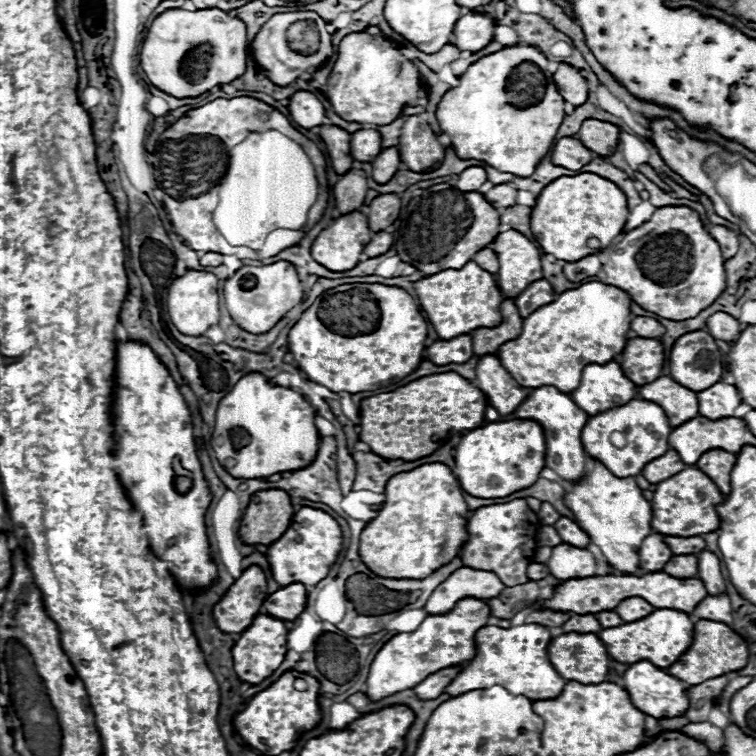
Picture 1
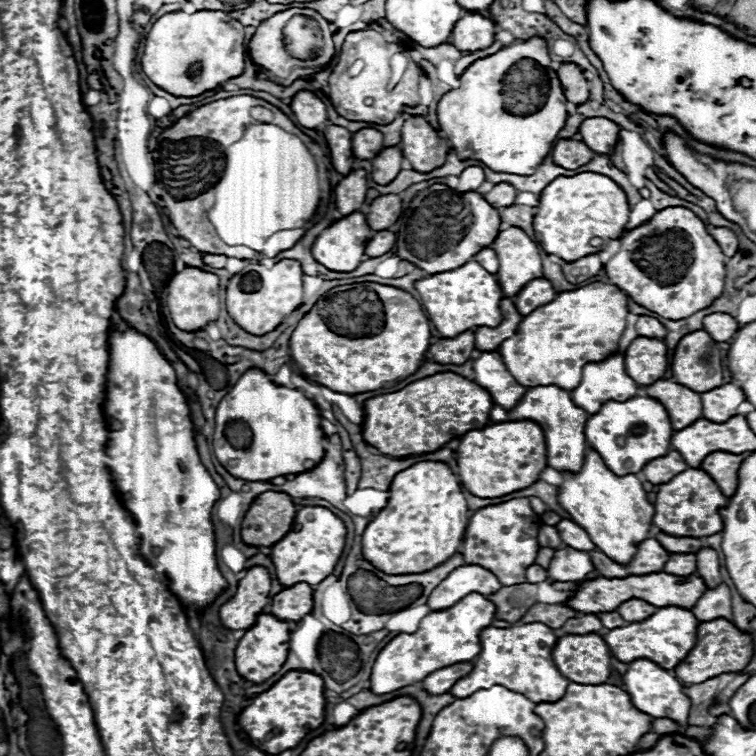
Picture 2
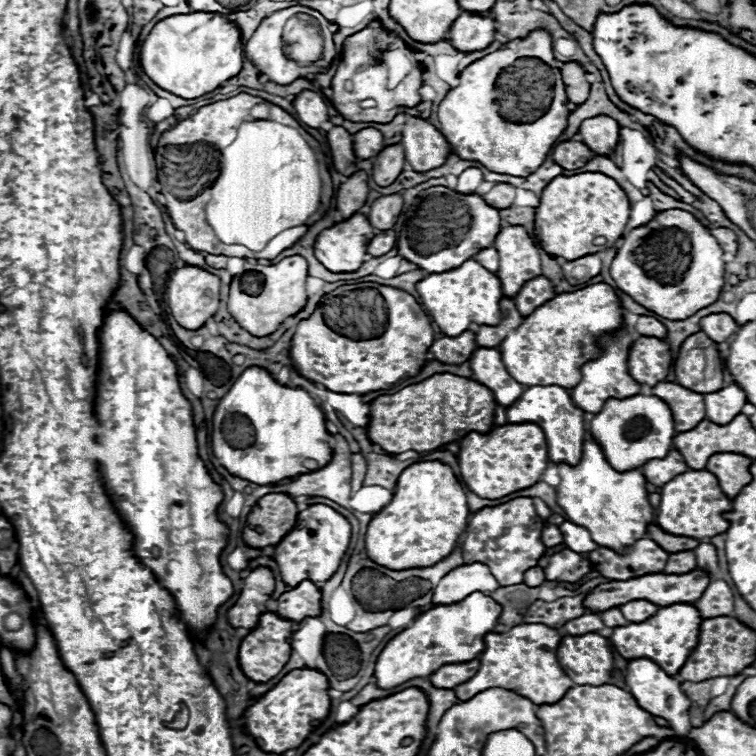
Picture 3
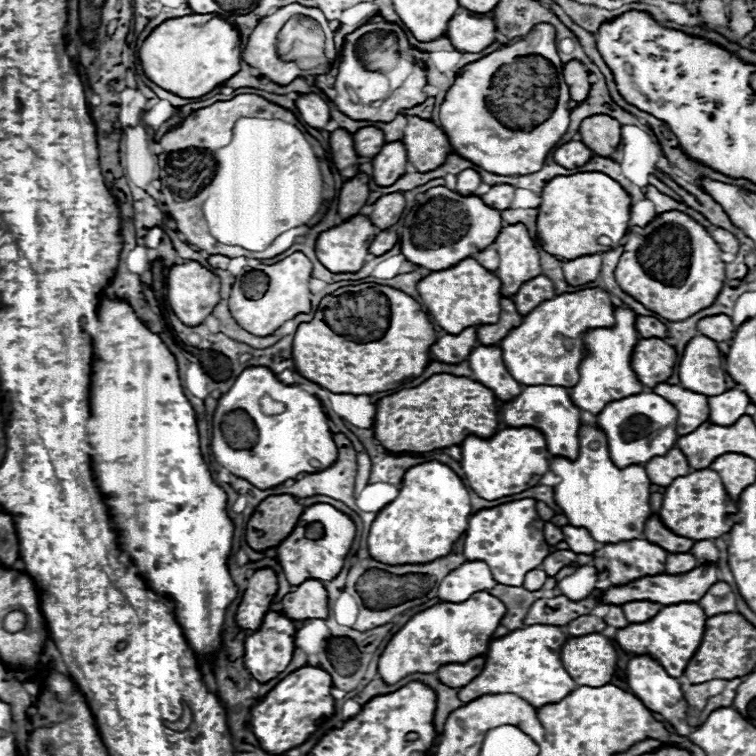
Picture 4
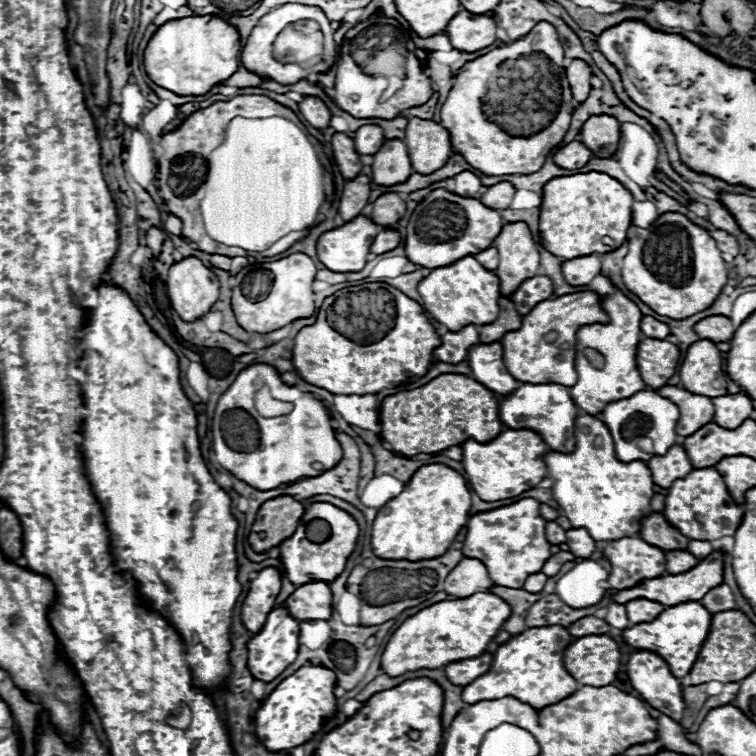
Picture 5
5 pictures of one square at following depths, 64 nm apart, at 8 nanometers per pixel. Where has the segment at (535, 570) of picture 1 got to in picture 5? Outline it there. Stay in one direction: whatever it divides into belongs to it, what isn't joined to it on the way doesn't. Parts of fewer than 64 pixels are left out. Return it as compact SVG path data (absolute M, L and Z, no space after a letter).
M538 572L538 574L530 574L530 576L526 578L526 582L524 582L524 590L526 590L526 592L532 592L532 594L542 592L546 580L548 580L548 576L542 574L542 572Z

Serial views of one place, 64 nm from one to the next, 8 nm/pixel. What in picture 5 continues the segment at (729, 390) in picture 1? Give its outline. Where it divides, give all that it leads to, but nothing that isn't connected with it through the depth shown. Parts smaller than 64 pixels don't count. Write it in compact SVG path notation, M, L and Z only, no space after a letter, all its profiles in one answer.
M746 394L716 396L712 398L712 404L714 404L714 422L728 430L740 426L754 410L754 402Z

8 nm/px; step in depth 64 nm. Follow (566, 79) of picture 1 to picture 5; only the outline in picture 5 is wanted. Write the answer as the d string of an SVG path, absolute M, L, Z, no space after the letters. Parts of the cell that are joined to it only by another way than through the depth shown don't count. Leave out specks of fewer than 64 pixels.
M572 60L566 66L566 76L568 76L568 82L572 86L572 96L578 102L584 102L588 98L590 90L592 90L592 86L590 86L590 78L592 78L590 66L584 60Z

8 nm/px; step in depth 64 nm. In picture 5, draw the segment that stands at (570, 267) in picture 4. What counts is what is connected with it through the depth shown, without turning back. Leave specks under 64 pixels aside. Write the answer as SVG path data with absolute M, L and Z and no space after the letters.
M596 254L562 262L562 276L570 286L586 286L598 274L600 274L600 260Z

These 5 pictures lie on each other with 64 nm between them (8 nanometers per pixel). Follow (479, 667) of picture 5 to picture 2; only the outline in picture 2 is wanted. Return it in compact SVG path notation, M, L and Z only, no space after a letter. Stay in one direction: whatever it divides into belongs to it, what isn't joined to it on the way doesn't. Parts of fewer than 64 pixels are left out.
M460 662L460 664L452 664L446 668L440 668L432 674L428 674L428 678L424 678L424 688L432 694L444 694L448 692L460 678L464 678L464 674L472 672L472 662Z

